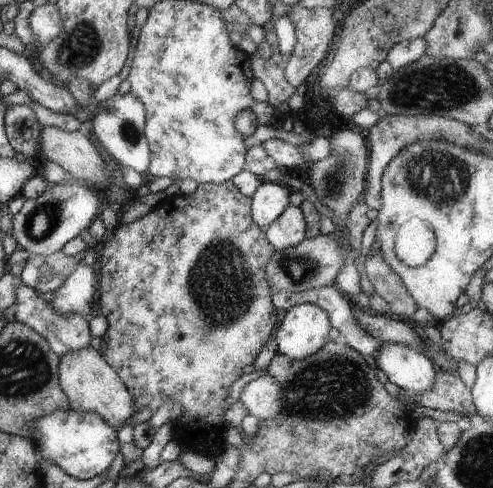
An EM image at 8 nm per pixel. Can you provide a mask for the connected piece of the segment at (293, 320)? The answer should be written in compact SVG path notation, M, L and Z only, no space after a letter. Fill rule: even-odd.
M300 303L281 314L277 352L294 360L312 357L326 344L330 318L325 310L312 303Z

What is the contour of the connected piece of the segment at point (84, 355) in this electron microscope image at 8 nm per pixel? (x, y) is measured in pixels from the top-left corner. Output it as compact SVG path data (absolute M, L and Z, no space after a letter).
M93 346L61 357L60 383L62 390L69 398L69 406L72 409L99 414L116 430L124 426L128 418L132 418L134 413L138 412L136 400L125 382Z

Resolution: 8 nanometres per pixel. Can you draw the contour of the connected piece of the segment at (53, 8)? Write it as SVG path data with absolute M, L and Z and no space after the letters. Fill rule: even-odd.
M55 4L37 6L29 16L29 27L39 46L52 42L64 29L64 16Z

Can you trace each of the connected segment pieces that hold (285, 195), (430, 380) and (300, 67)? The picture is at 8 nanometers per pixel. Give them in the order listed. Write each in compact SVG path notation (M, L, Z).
M263 180L260 188L257 188L256 192L252 194L252 217L262 230L270 227L272 222L285 212L291 204L289 198L292 191L286 185L281 185L280 182L274 183Z
M387 344L374 357L381 372L388 376L390 382L397 384L401 388L402 393L409 393L410 395L413 393L420 394L434 388L438 368L414 347L406 346L405 344Z
M300 4L294 5L286 15L295 26L297 46L293 50L291 59L284 64L283 75L296 89L310 76L310 72L316 68L316 64L327 55L326 52L328 52L330 42L332 42L334 32L336 32L338 18L332 18L332 9L307 9Z

